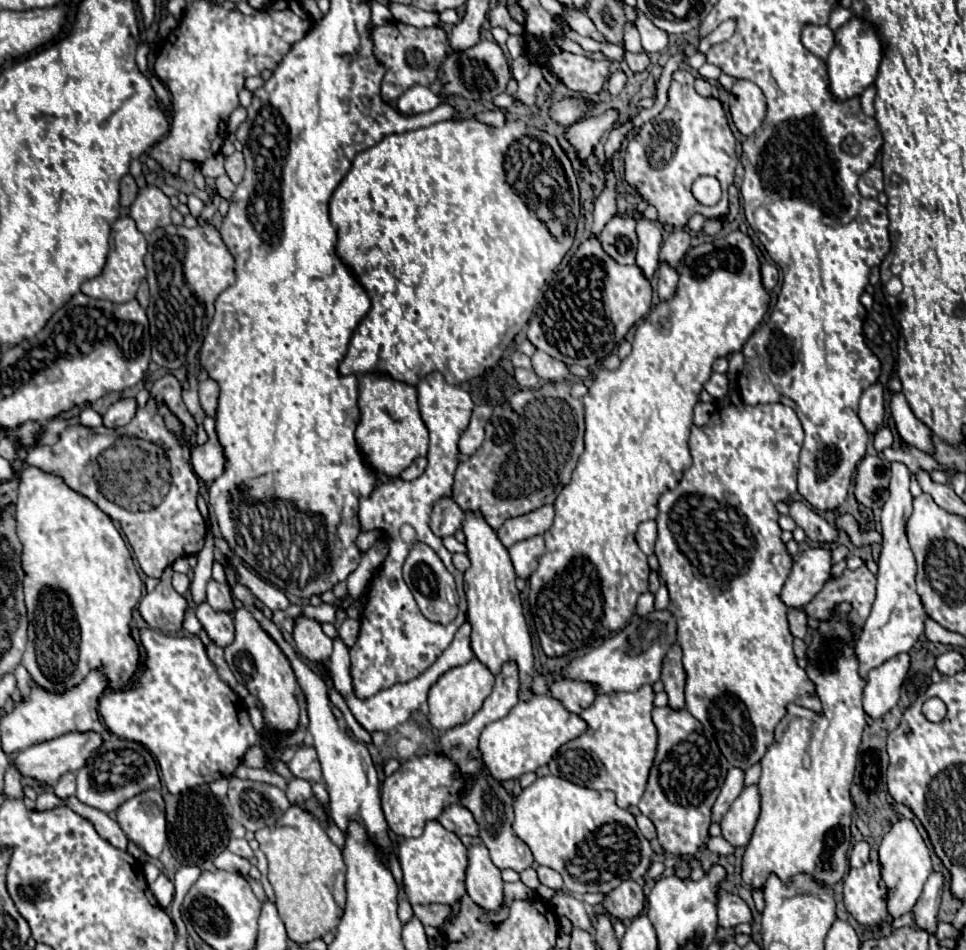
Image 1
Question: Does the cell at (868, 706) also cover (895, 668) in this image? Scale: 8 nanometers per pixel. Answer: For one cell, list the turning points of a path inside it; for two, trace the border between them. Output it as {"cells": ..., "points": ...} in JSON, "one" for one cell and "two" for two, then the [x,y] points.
{"cells":"one","points":[[874,681]]}

